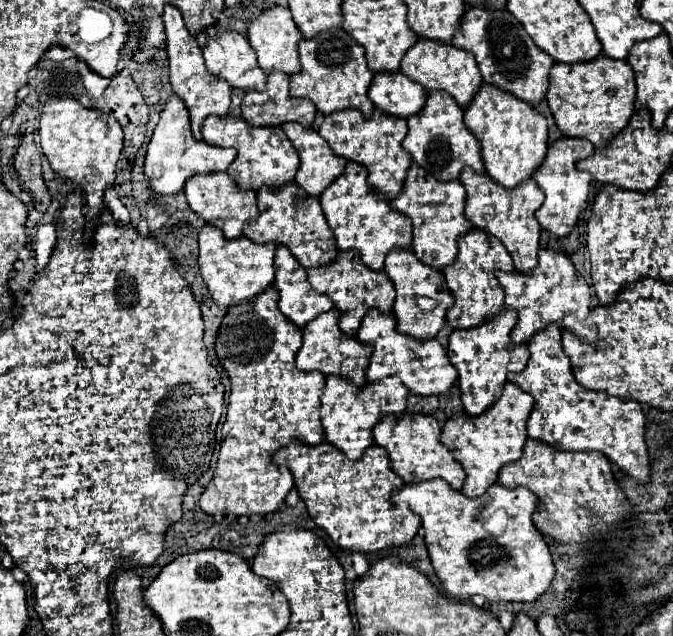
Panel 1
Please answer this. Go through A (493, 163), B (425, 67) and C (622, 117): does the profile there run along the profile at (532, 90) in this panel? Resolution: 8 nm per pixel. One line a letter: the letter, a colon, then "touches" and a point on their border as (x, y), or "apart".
A: touches (509, 93)
B: touches (472, 56)
C: touches (548, 80)

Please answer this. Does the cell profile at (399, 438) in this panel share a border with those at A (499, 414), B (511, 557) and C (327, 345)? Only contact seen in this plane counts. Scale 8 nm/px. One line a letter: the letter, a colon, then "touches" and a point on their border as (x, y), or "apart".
A: touches (453, 457)
B: touches (432, 479)
C: apart

